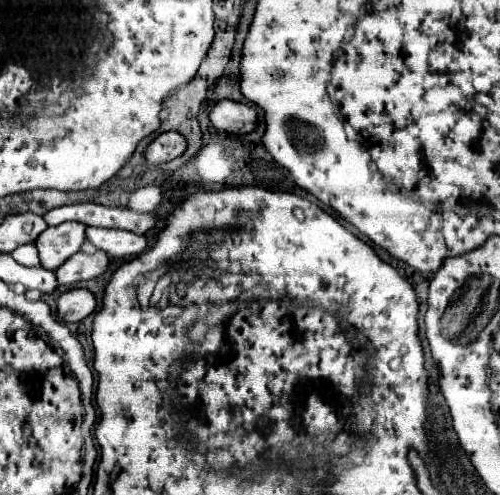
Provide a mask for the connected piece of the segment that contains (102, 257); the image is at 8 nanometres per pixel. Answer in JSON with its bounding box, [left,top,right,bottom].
[55,250,109,284]

